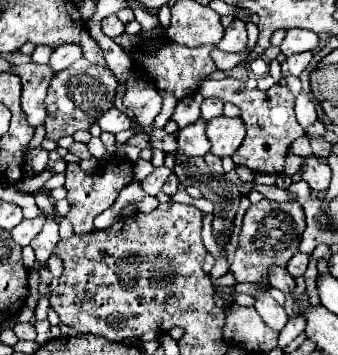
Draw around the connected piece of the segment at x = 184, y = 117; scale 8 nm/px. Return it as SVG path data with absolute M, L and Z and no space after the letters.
M199 93L181 99L177 103L177 109L175 109L175 113L173 113L171 119L177 121L179 127L185 127L185 125L197 121L199 119L199 107L201 107L201 103L203 103L203 97Z

